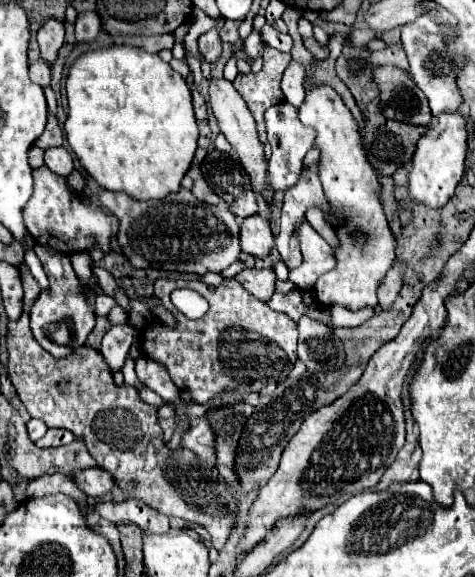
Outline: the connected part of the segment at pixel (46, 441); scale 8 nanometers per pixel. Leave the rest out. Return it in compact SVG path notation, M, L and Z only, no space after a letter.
M48 430L38 442L38 448L52 448L52 446L64 446L74 440L74 434L70 430Z

